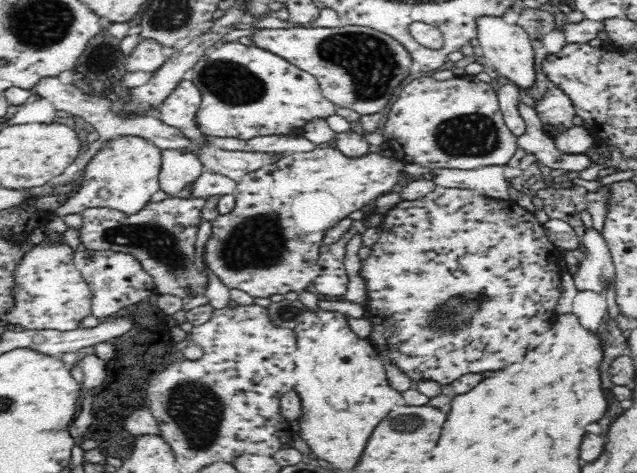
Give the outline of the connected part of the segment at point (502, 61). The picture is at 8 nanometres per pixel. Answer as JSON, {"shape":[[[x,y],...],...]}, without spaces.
{"shape":[[[478,16],[476,18],[477,38],[483,50],[483,62],[493,66],[498,74],[511,80],[518,88],[526,89],[536,81],[534,69],[536,53],[530,36],[517,23],[508,24],[503,17]]]}

